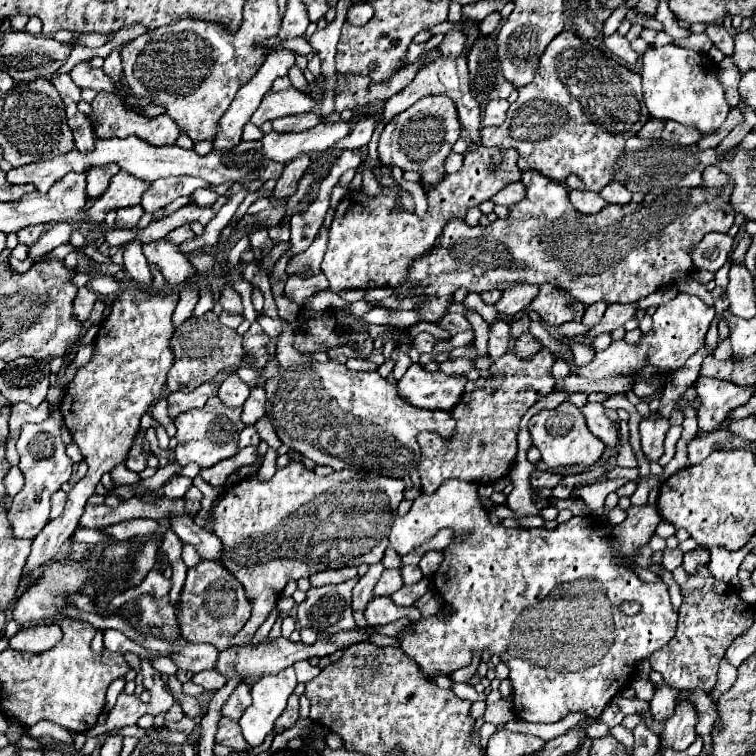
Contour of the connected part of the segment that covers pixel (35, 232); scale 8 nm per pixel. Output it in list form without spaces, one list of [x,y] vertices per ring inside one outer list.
[[[37,224],[37,226],[27,226],[27,228],[21,228],[21,232],[17,232],[19,236],[19,242],[23,244],[33,244],[39,240],[39,236],[45,232],[45,224]]]

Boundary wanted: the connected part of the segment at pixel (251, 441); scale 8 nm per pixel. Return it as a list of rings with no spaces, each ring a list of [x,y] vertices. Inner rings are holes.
[[[245,426],[245,430],[241,432],[239,436],[239,448],[245,448],[245,446],[257,446],[261,442],[259,434],[257,434],[257,428],[255,426]]]

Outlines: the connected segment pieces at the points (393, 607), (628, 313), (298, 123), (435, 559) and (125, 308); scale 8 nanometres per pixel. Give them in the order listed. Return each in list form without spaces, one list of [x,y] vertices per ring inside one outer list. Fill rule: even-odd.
[[[373,598],[373,600],[367,604],[367,608],[365,608],[365,620],[367,620],[367,624],[371,624],[371,626],[389,624],[389,622],[395,622],[395,620],[401,620],[401,618],[417,620],[419,614],[421,614],[421,612],[419,612],[415,606],[401,608],[401,606],[397,606],[391,598]]]
[[[609,304],[607,306],[607,312],[605,312],[605,316],[601,318],[601,322],[595,326],[595,328],[591,328],[589,332],[587,332],[587,340],[589,342],[593,342],[599,334],[605,334],[605,332],[613,332],[613,330],[617,330],[617,328],[621,328],[627,320],[631,320],[635,316],[635,304],[629,304],[629,306],[621,306],[621,304]]]
[[[307,112],[307,114],[297,114],[297,116],[283,116],[273,120],[273,130],[277,132],[303,132],[313,126],[317,126],[321,120],[317,114]]]
[[[426,552],[420,560],[418,566],[423,576],[432,576],[441,564],[441,552]]]
[[[123,290],[113,298],[111,314],[101,322],[93,344],[93,358],[77,370],[73,382],[65,388],[59,408],[73,440],[89,464],[89,470],[69,492],[63,514],[49,520],[41,534],[33,540],[31,554],[25,564],[27,570],[51,562],[61,544],[71,538],[81,512],[85,510],[85,502],[93,494],[101,476],[127,462],[133,436],[139,430],[139,420],[149,406],[163,396],[165,374],[173,364],[169,340],[173,336],[171,314],[177,298],[177,292],[165,294],[155,290]]]

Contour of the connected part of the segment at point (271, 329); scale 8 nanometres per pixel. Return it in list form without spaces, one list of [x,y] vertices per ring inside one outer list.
[[[263,315],[259,318],[259,323],[263,331],[273,339],[276,339],[282,331],[282,319],[273,319],[269,316]]]

